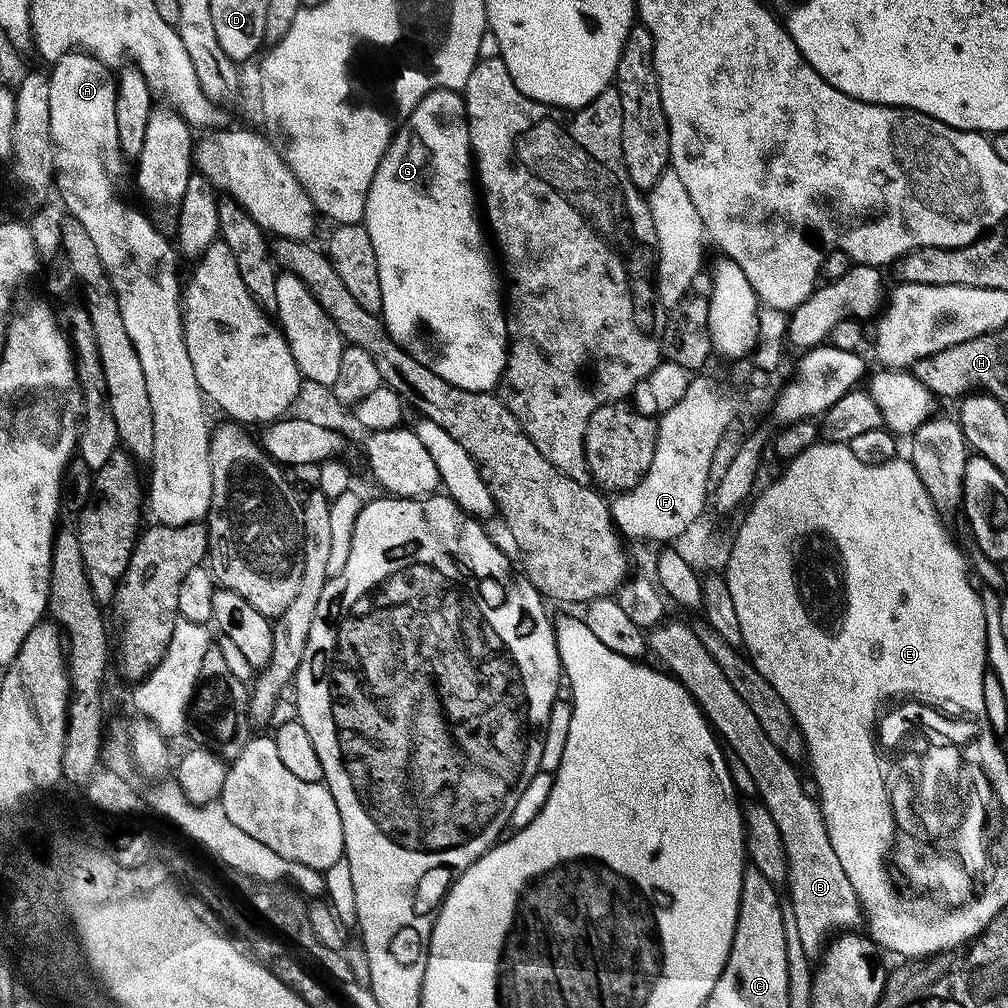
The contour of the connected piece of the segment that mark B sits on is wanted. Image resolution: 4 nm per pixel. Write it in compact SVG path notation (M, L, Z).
M670 620L657 624L647 633L651 655L656 655L661 660L659 663L696 699L697 706L704 712L704 717L726 745L727 751L737 755L754 778L759 803L770 810L770 818L774 818L778 834L782 836L782 846L786 850L786 886L789 887L788 896L792 899L789 901L794 910L794 922L798 922L802 950L806 950L810 958L819 957L833 934L859 929L856 928L859 924L861 927L862 909L860 899L850 886L850 878L846 878L842 865L834 855L834 846L830 846L830 834L824 825L817 797L810 792L808 796L807 790L800 785L797 765L787 760L778 746L774 746L774 742L766 738L762 725L758 723L758 718L754 718L750 706L746 706L742 697L730 687L718 662L714 662L714 658L706 654L706 646L702 646L695 629Z

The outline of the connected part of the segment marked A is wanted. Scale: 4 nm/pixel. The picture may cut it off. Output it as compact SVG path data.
M73 50L62 54L51 65L52 72L47 73L49 82L49 108L50 108L50 138L53 142L53 162L55 164L54 188L60 191L60 200L64 203L64 208L68 211L67 215L76 220L90 234L94 241L94 246L98 254L102 257L102 266L106 266L106 274L114 286L114 294L118 298L118 308L122 310L122 322L126 325L126 334L130 334L130 342L134 342L134 350L138 354L138 362L142 365L142 374L146 377L146 390L150 393L150 410L154 414L154 454L150 461L152 467L152 477L146 480L146 504L152 507L155 523L169 524L170 526L182 526L183 524L195 524L203 521L207 517L211 506L211 474L210 474L210 450L208 449L208 439L210 433L210 423L204 417L205 397L202 395L198 386L198 378L194 378L194 366L190 366L190 358L186 354L186 338L184 337L184 309L182 307L182 276L176 273L177 249L167 240L165 233L149 220L148 213L144 210L135 208L128 201L128 188L130 184L130 168L128 170L126 157L122 146L118 146L118 126L114 119L114 98L116 97L116 82L109 65L103 64L101 60L96 60L88 52Z

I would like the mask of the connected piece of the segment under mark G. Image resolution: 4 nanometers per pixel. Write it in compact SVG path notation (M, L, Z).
M439 88L426 93L418 102L418 106L414 106L412 113L404 117L402 123L392 133L392 141L388 143L386 154L382 162L378 162L374 182L370 182L362 223L364 229L370 234L370 242L374 242L374 254L378 258L378 278L382 282L382 319L388 328L388 333L407 352L414 354L418 362L430 366L430 370L434 370L438 378L446 378L446 382L466 390L492 392L499 385L500 375L504 373L504 363L508 361L508 321L506 308L502 303L502 276L498 271L498 264L494 259L481 213L478 211L478 192L474 187L474 161L468 133L468 119L464 113L464 98L459 91Z

